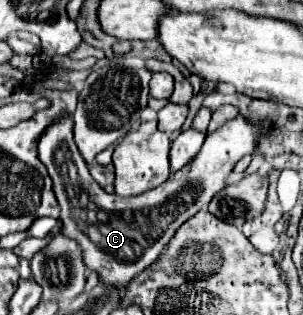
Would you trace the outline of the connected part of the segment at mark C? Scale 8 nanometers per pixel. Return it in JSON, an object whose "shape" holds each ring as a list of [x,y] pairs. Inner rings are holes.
{"shape":[[[236,116],[234,120],[226,122],[222,128],[218,128],[216,132],[206,136],[204,146],[198,152],[198,158],[194,158],[194,162],[190,166],[186,166],[186,170],[174,172],[164,184],[160,184],[158,188],[154,188],[150,192],[144,192],[144,194],[138,194],[138,196],[130,196],[130,198],[118,198],[114,194],[104,192],[94,182],[94,178],[90,176],[88,166],[82,160],[82,156],[78,154],[78,148],[74,144],[72,126],[74,126],[72,118],[58,118],[58,122],[54,122],[54,126],[50,126],[50,130],[46,130],[46,134],[42,134],[42,138],[38,142],[38,152],[40,152],[38,156],[48,168],[48,174],[50,174],[50,178],[54,182],[56,198],[58,198],[60,208],[62,208],[62,214],[60,214],[62,230],[60,232],[66,238],[72,238],[72,240],[78,242],[86,268],[98,272],[100,284],[104,284],[108,288],[118,288],[118,290],[126,288],[126,284],[136,274],[146,270],[158,258],[158,254],[162,252],[166,242],[170,242],[170,238],[178,230],[178,226],[182,226],[190,216],[194,216],[196,212],[200,212],[202,208],[208,206],[208,202],[214,198],[214,194],[218,194],[226,186],[226,178],[232,172],[234,164],[242,156],[254,154],[258,140],[268,130],[268,128],[262,128],[262,126],[246,124],[246,120],[242,116]]]}

